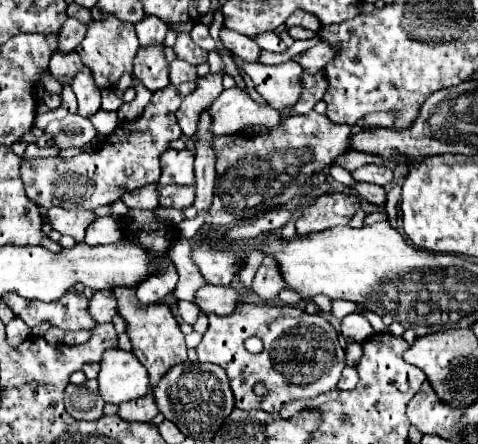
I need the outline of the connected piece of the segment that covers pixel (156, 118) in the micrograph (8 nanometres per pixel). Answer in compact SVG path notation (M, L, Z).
M186 82L179 87L167 85L159 91L153 93L151 101L145 105L145 111L141 119L137 121L125 121L121 123L109 137L105 137L103 145L89 151L89 153L79 153L77 157L65 159L65 157L37 157L37 159L21 159L21 179L25 185L27 197L39 205L39 207L63 207L63 209L95 209L99 205L109 205L111 201L121 199L123 193L129 193L133 189L151 185L159 181L161 167L159 167L159 155L169 147L167 143L171 139L179 139L181 131L175 119L175 111L179 109L181 99L185 99L193 89L196 88L195 82Z

